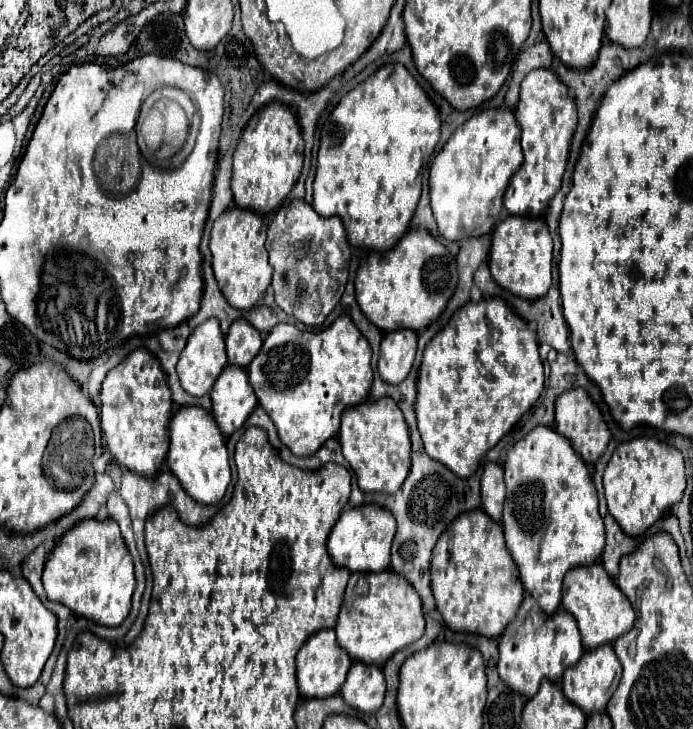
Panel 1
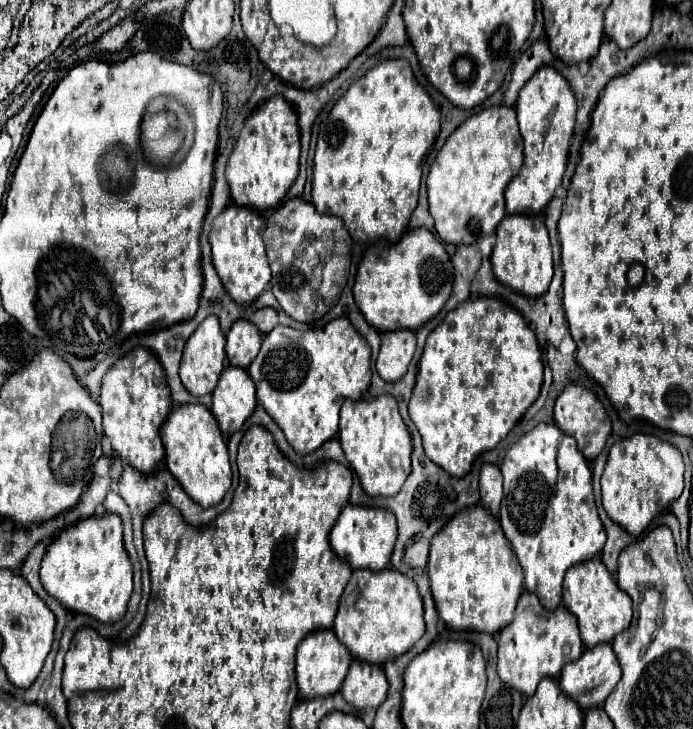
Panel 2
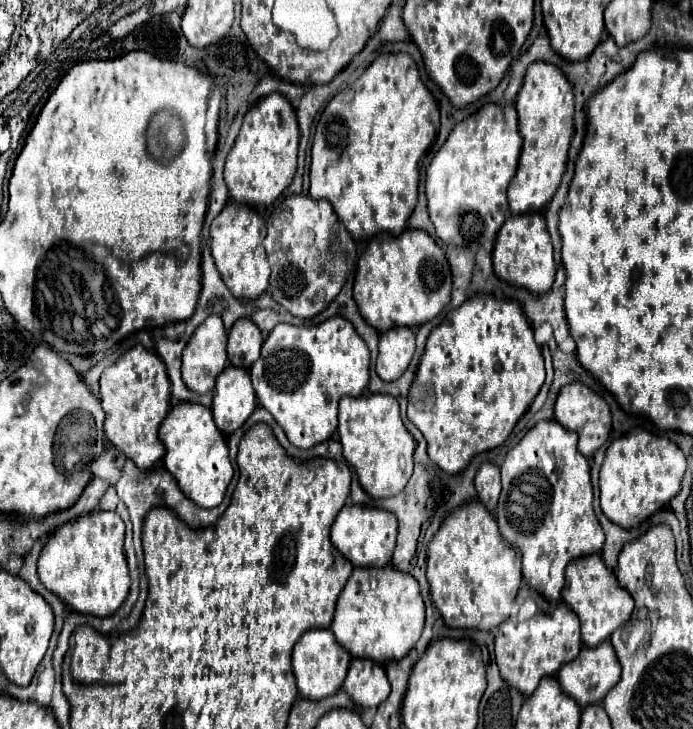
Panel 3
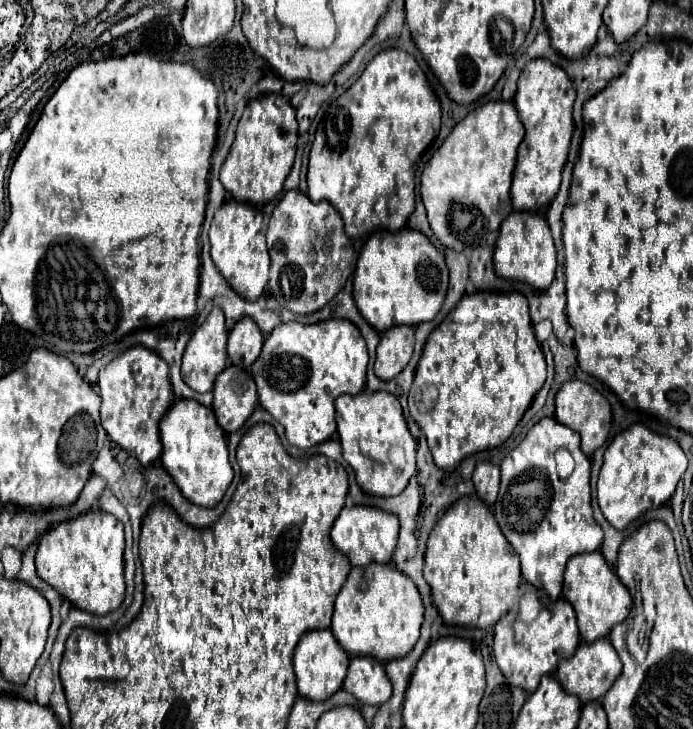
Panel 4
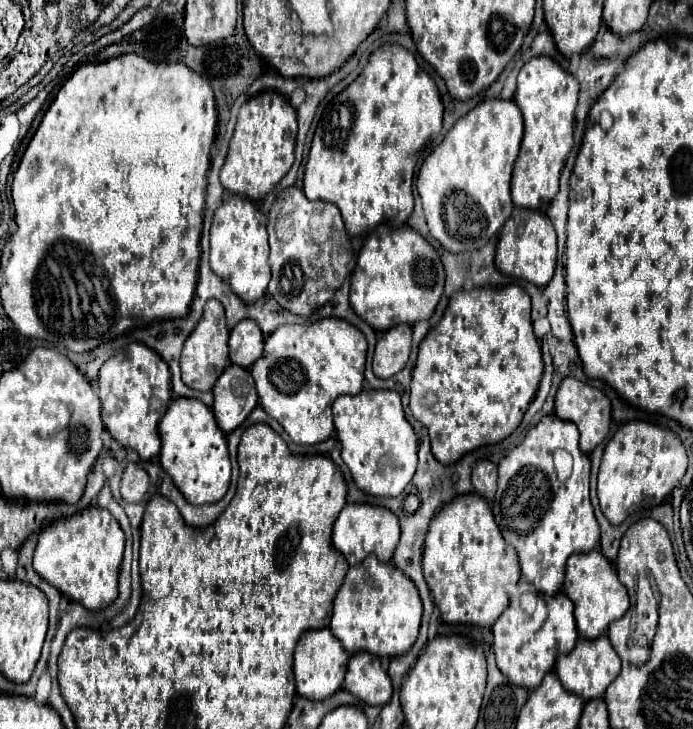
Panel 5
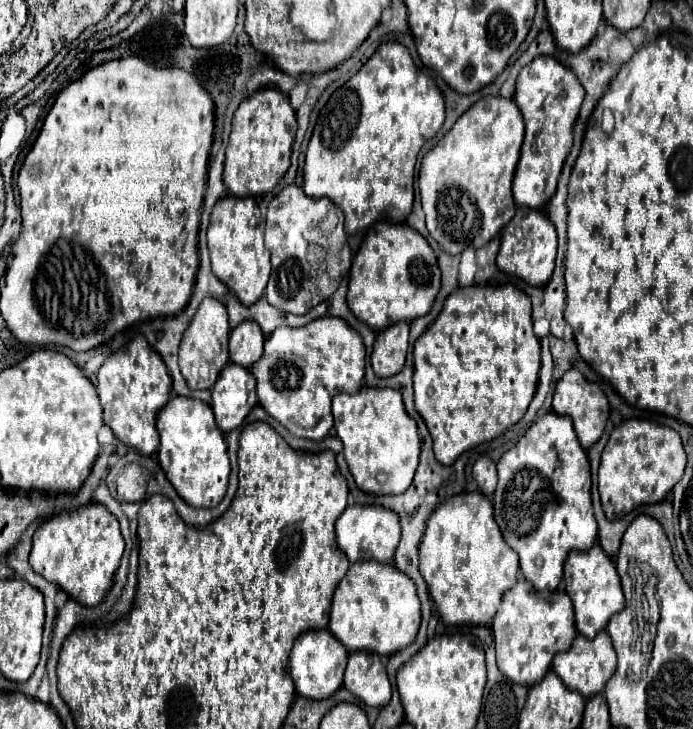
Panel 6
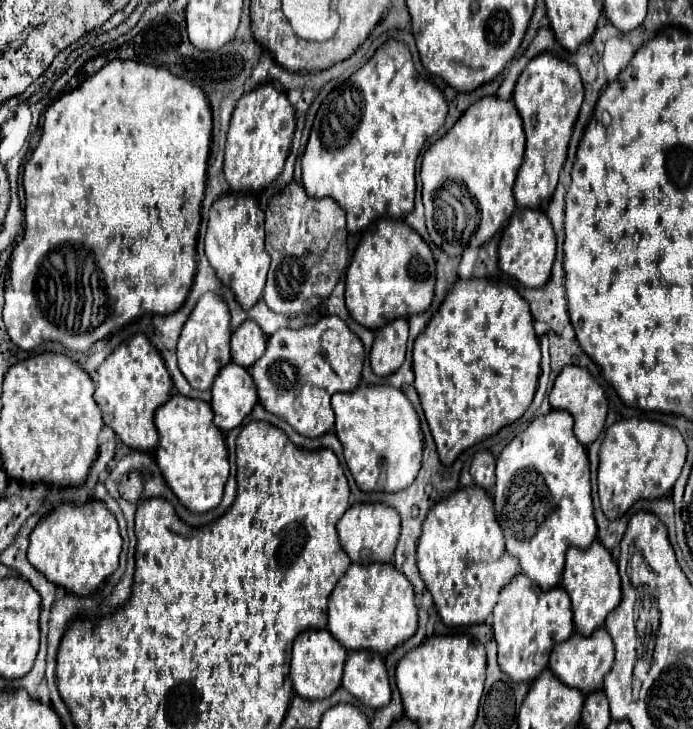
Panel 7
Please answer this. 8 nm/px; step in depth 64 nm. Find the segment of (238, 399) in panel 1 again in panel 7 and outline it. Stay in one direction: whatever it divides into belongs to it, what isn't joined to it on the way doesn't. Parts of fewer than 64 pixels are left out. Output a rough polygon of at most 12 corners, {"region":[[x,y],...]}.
{"region":[[230,362],[212,386],[216,426],[230,432],[256,406],[256,384]]}

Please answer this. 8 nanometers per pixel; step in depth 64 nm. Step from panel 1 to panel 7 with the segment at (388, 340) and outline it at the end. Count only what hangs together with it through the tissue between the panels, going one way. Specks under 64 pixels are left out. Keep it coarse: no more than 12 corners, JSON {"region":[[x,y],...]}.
{"region":[[396,318],[376,330],[374,374],[390,376],[406,356],[408,322]]}

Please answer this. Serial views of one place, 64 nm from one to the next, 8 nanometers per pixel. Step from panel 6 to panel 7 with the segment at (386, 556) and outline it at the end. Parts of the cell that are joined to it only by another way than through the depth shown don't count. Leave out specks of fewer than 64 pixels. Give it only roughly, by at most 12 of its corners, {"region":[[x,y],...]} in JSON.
{"region":[[354,504],[338,522],[352,562],[392,562],[400,516]]}

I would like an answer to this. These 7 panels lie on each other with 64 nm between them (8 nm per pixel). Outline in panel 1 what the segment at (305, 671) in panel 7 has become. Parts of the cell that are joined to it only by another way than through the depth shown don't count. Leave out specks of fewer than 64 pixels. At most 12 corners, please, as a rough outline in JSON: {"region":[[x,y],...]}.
{"region":[[332,628],[312,634],[296,656],[304,698],[334,696],[350,656]]}

